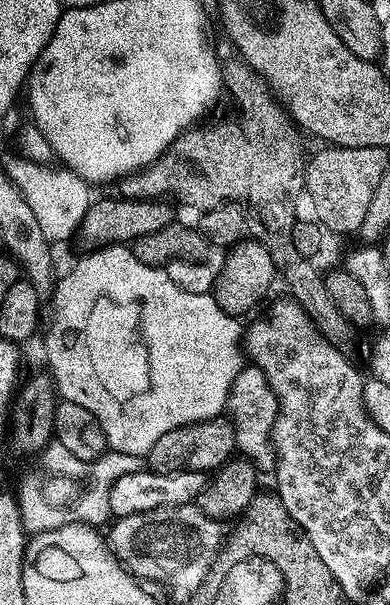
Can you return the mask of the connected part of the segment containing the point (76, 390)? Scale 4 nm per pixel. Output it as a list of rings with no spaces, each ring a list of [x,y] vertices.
[[[108,244],[106,248],[99,248],[96,250],[86,251],[86,256],[66,274],[65,277],[58,279],[56,281],[55,287],[52,292],[51,304],[53,304],[53,309],[48,309],[47,320],[49,316],[49,329],[45,332],[45,360],[49,363],[48,371],[51,373],[53,378],[53,383],[55,385],[55,391],[61,400],[66,400],[67,402],[75,402],[75,406],[83,406],[83,410],[91,410],[91,414],[99,422],[99,426],[103,426],[103,434],[105,435],[105,443],[110,449],[113,448],[117,452],[122,452],[125,456],[141,456],[144,457],[151,450],[151,446],[155,446],[155,442],[159,442],[159,438],[163,438],[163,434],[167,434],[167,430],[175,430],[179,426],[187,426],[188,424],[194,424],[200,420],[211,420],[215,416],[222,415],[226,411],[229,402],[229,391],[231,386],[235,382],[235,378],[239,378],[241,369],[246,367],[247,356],[243,351],[243,324],[241,328],[240,322],[242,322],[238,317],[231,316],[220,308],[219,302],[213,294],[187,294],[186,291],[181,290],[179,286],[175,286],[175,283],[171,282],[166,274],[164,267],[162,268],[152,268],[151,266],[144,265],[143,262],[139,262],[135,258],[132,247],[123,244]]]

